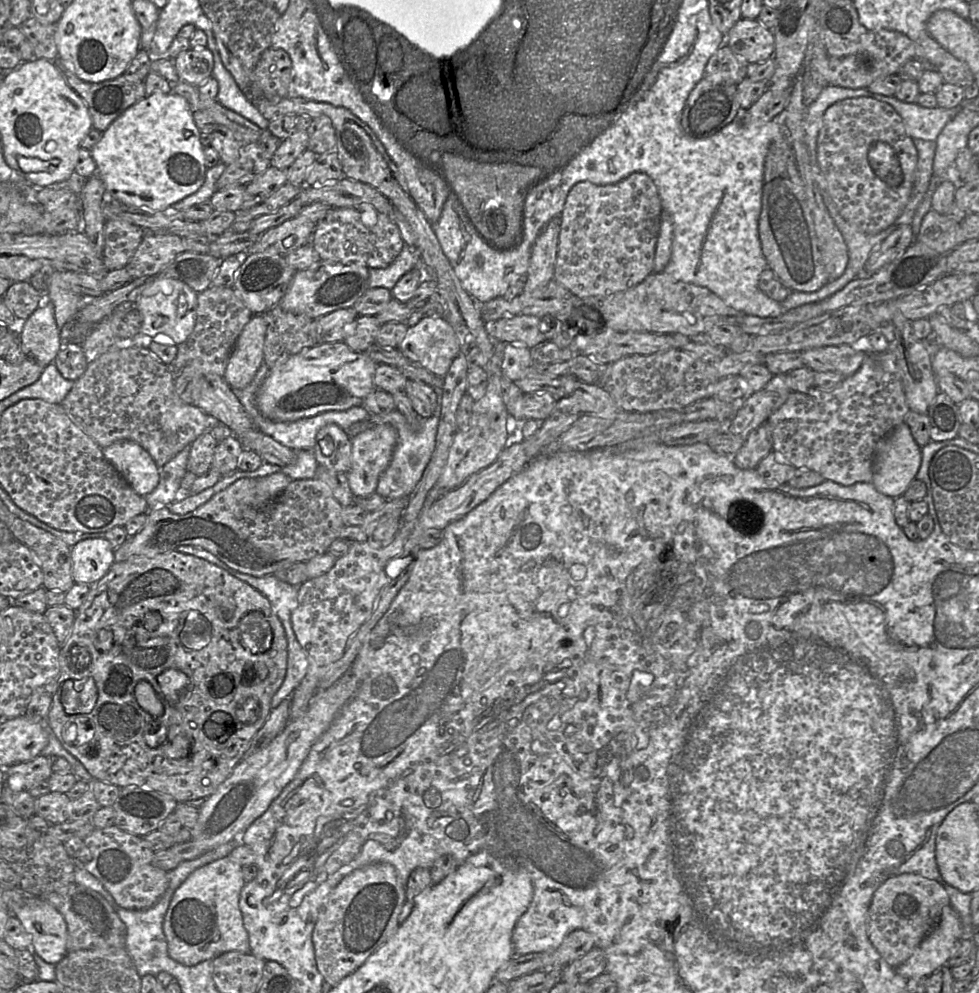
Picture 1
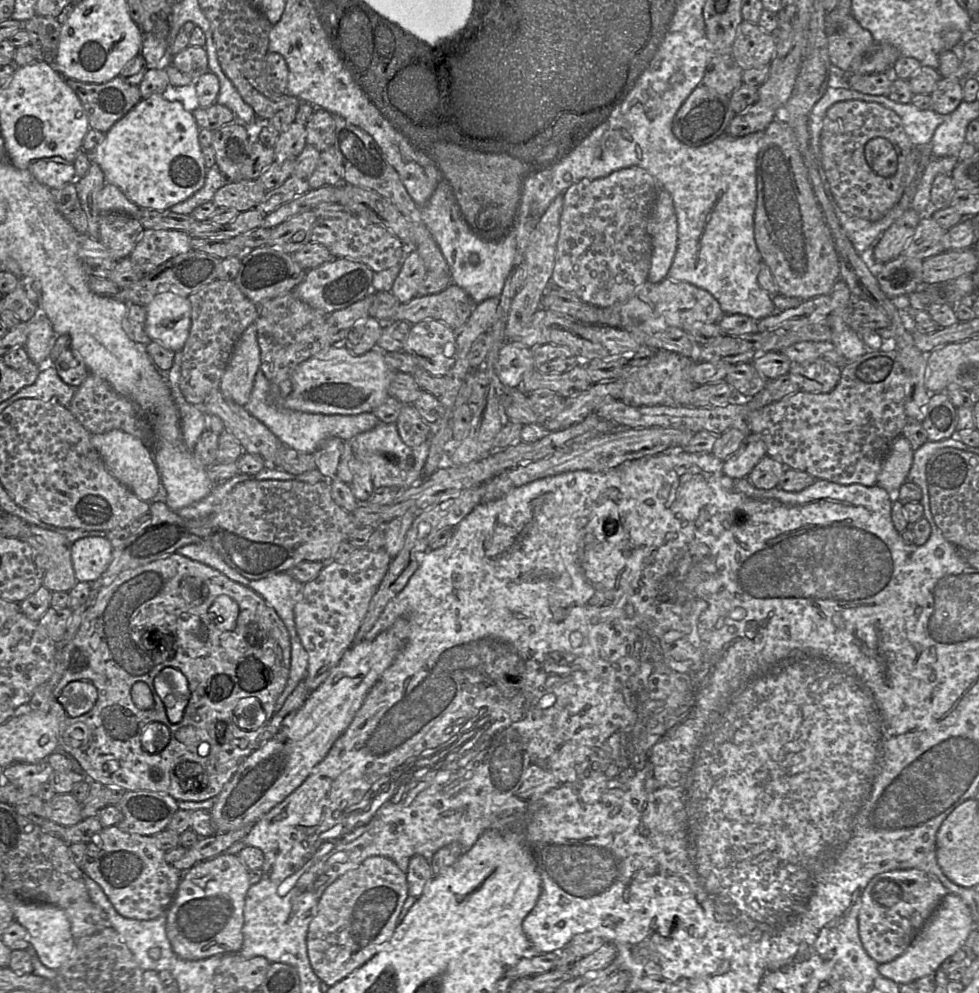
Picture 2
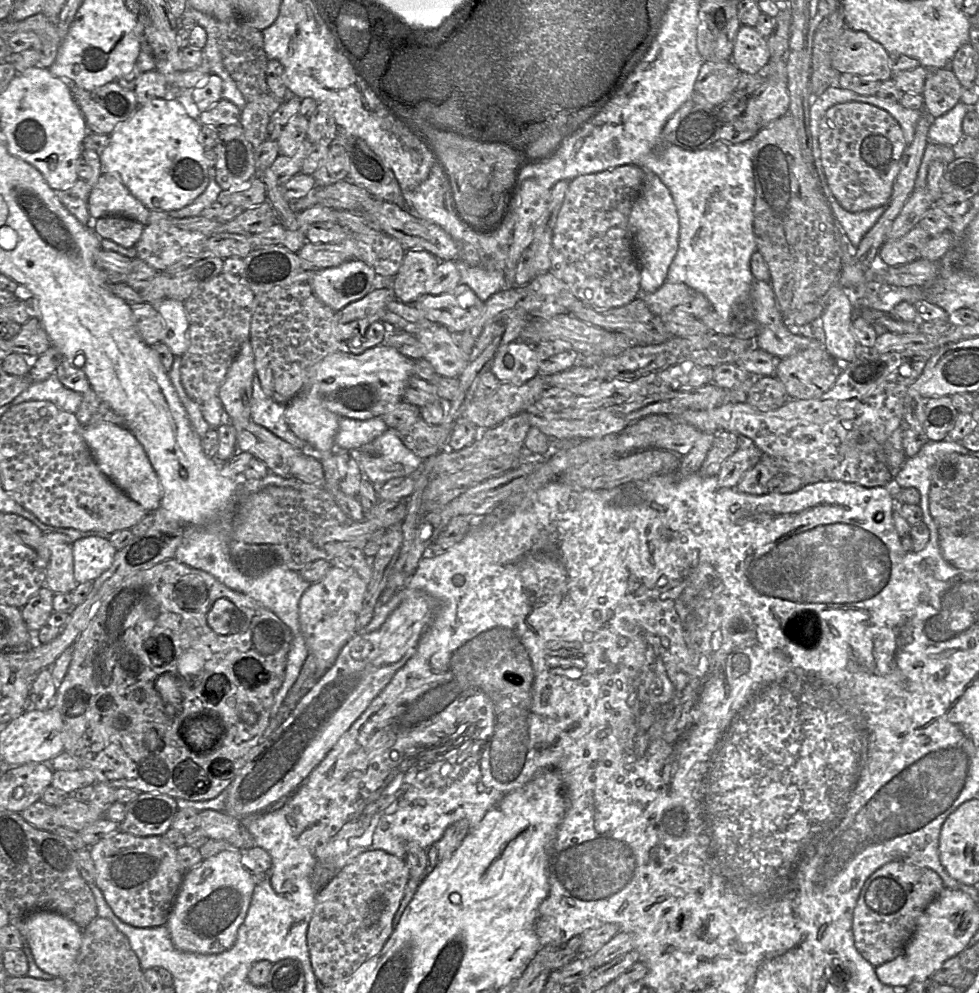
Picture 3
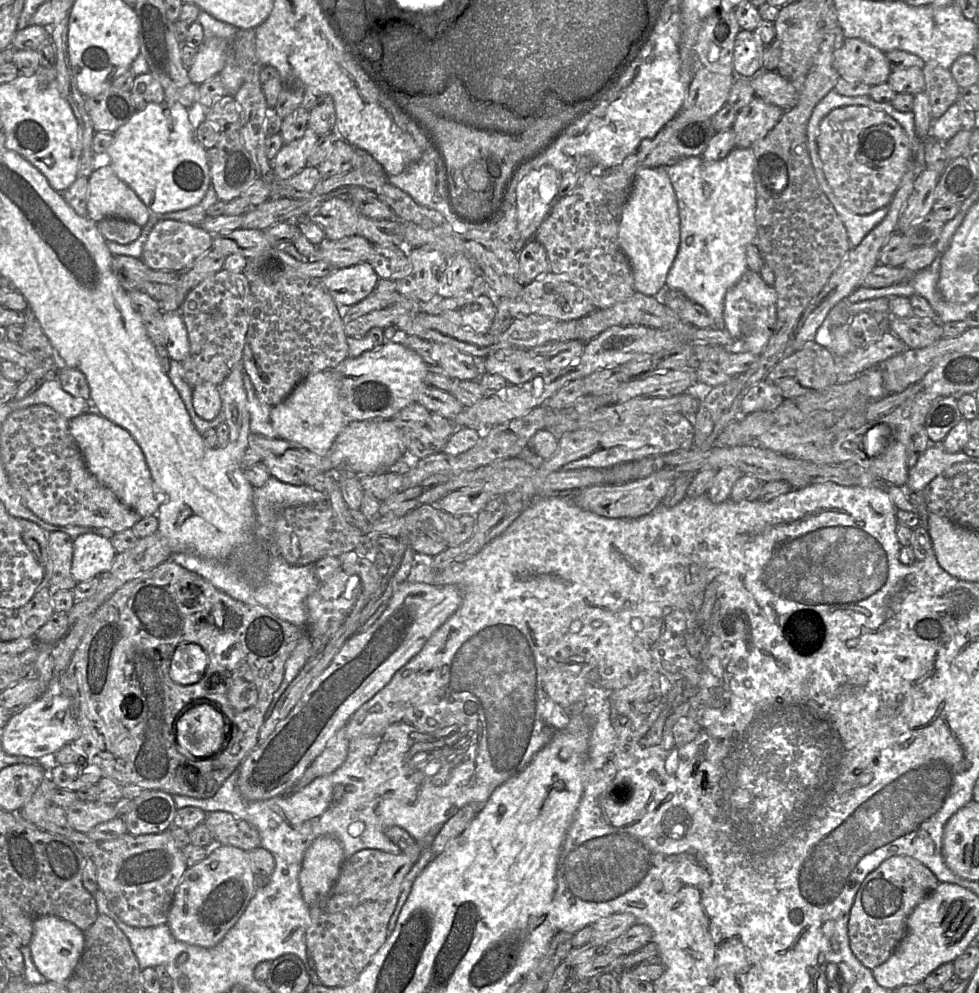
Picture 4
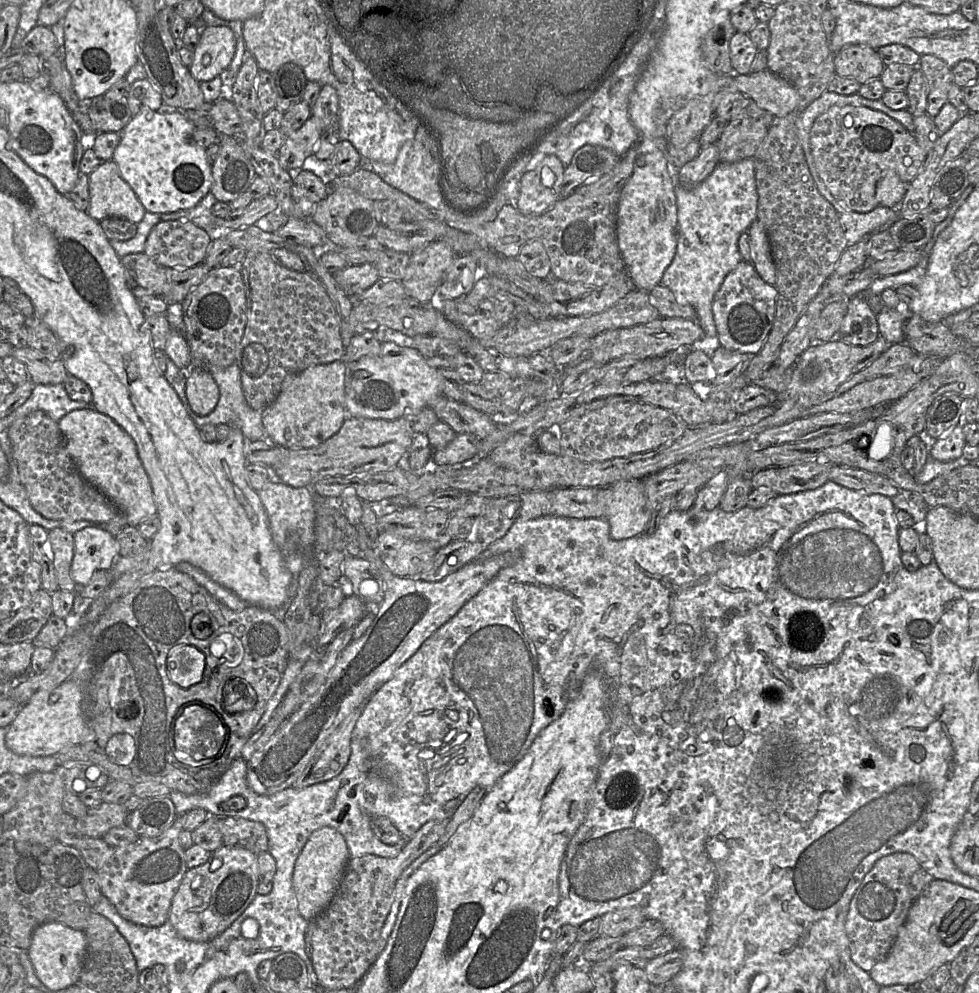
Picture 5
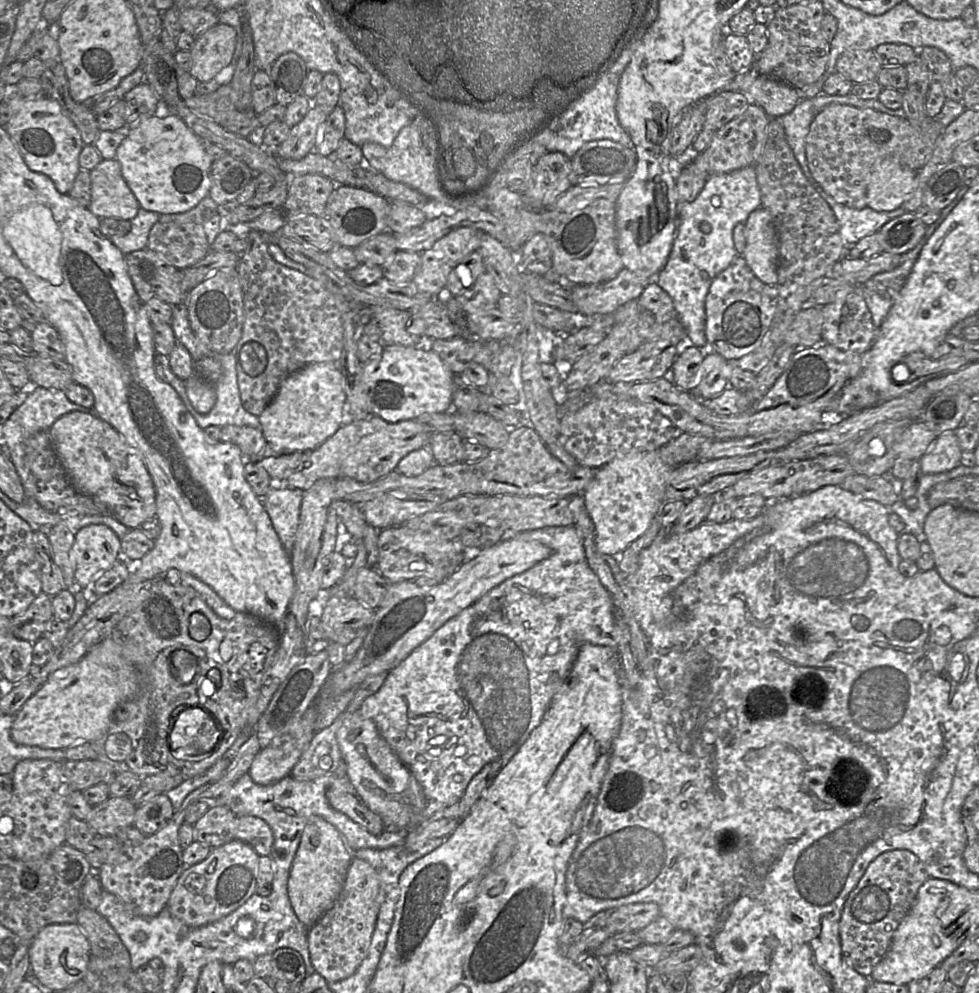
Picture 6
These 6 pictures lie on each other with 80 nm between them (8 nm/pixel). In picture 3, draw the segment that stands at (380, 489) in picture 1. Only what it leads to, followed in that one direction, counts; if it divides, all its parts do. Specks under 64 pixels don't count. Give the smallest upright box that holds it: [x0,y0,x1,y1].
[350,428,423,486]

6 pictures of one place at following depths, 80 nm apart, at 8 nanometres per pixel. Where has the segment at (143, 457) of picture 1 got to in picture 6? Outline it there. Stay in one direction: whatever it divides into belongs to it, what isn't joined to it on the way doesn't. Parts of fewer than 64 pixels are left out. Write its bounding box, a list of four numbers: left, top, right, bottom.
[49,411,156,529]

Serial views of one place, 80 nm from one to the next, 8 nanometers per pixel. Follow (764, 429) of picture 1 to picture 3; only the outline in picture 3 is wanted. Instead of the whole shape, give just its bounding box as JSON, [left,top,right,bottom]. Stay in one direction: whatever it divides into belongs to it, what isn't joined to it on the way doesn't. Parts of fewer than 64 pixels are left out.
[717,440,762,488]

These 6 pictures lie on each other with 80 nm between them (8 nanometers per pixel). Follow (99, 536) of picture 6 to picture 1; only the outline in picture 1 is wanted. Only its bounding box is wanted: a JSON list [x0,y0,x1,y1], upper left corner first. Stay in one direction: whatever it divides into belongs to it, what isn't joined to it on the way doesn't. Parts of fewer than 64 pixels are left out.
[71,538,115,583]

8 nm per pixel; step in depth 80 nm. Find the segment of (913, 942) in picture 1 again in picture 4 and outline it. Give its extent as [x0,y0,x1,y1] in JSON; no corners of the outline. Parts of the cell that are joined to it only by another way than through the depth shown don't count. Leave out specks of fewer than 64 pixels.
[848,855,939,970]

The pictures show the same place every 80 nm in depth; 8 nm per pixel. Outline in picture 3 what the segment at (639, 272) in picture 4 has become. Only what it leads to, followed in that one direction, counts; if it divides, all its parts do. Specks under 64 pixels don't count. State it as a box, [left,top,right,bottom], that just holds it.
[628,172,679,293]

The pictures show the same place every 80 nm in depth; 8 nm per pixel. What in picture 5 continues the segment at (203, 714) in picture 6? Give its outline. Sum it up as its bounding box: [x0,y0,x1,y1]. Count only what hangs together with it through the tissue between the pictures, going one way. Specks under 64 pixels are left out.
[173,703,226,761]

